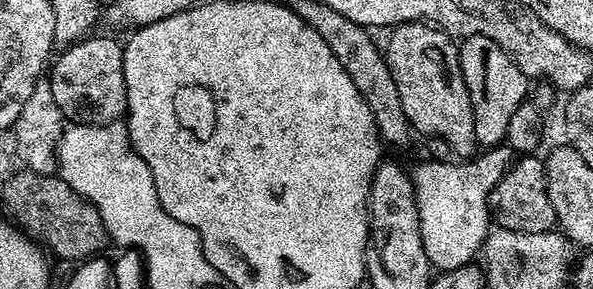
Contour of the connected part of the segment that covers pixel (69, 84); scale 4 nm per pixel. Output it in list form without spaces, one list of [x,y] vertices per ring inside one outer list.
[[[86,36],[67,45],[48,70],[52,97],[63,119],[79,126],[103,126],[119,121],[126,113],[123,43],[114,38],[92,37]]]

